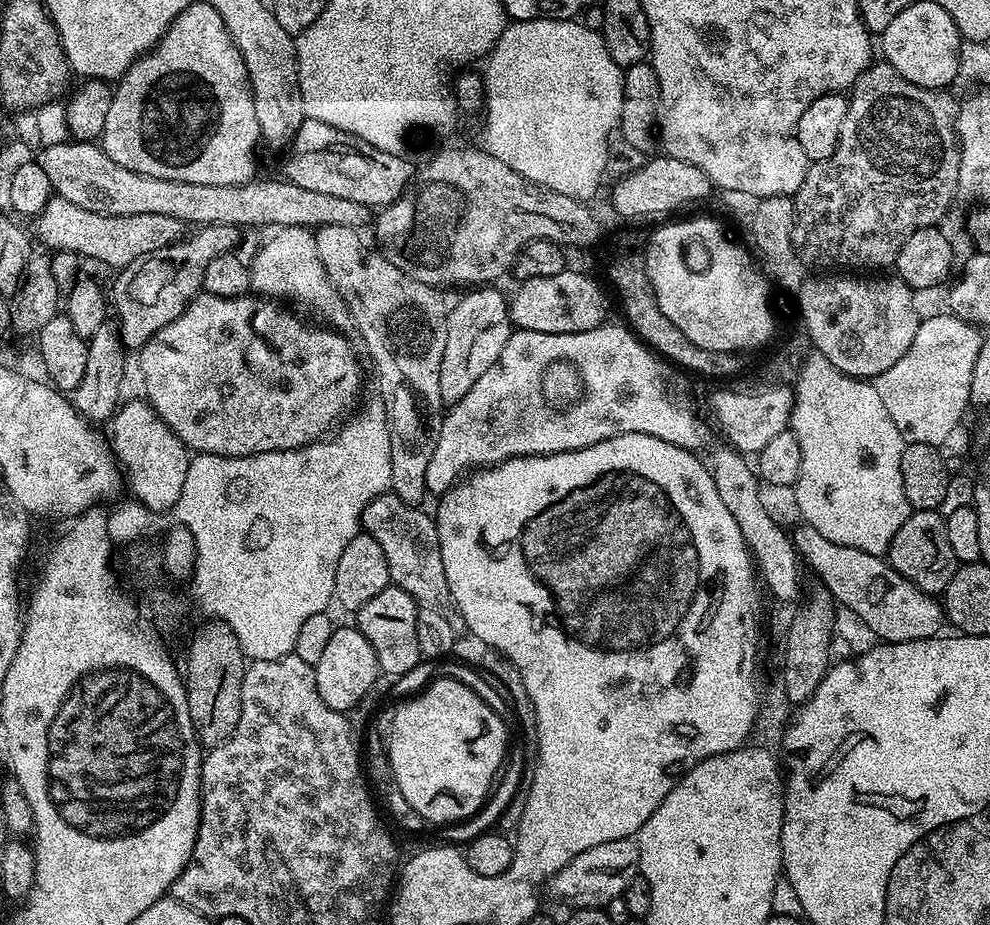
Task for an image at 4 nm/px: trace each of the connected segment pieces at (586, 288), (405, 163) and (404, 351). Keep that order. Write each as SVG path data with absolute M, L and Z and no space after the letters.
M565 270L550 274L550 278L530 278L519 281L516 293L510 296L511 323L522 330L538 330L538 334L578 334L594 330L609 319L608 300L604 292L584 272Z
M307 118L298 126L286 154L282 176L288 183L302 186L302 190L318 190L318 194L350 198L350 202L362 202L373 210L395 202L411 185L414 175L414 164L412 168L408 156L386 154L386 150L378 150L346 130Z
M324 224L316 231L314 244L317 261L327 272L335 293L344 298L350 318L360 334L377 374L379 399L387 414L391 446L391 493L411 506L423 503L428 491L426 469L431 455L437 448L444 403L440 392L440 364L446 345L448 306L433 285L418 282L403 274L383 253L372 256L364 251L364 244L357 229L348 226Z

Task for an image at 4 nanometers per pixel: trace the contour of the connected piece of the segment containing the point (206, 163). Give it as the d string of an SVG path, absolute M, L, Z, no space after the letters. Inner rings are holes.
M193 2L174 18L174 22L166 30L166 34L158 41L151 51L145 53L132 65L132 69L118 81L112 93L109 114L106 116L104 132L99 136L99 143L104 153L118 166L126 166L126 170L134 170L138 174L146 174L150 178L166 178L174 182L198 182L202 186L234 186L246 184L257 175L256 160L252 155L256 152L256 143L261 143L258 117L254 110L251 83L248 80L246 64L238 46L231 40L222 17L214 6L207 2Z

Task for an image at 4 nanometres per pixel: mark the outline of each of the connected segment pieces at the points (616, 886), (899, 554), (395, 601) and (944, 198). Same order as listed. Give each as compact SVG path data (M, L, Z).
M635 839L602 842L602 846L590 846L590 850L582 850L578 858L562 866L562 870L552 876L550 887L554 895L573 900L576 908L607 909L614 898L624 895L639 871L640 851Z
M909 511L906 522L902 522L898 534L894 534L890 542L886 559L897 574L914 582L918 590L933 594L942 594L946 590L950 578L954 578L958 567L958 561L954 558L954 550L946 538L944 516L939 511Z
M395 586L382 590L375 598L370 598L366 606L362 606L354 613L355 627L374 646L374 654L378 654L380 671L388 678L404 676L422 664L422 657L418 650L418 614L420 608L416 600L406 591Z
M887 62L869 64L867 70L857 78L856 83L850 89L846 119L842 122L842 134L838 138L838 146L834 150L834 154L830 154L830 158L807 165L802 178L802 186L796 191L794 197L796 225L792 241L804 265L809 269L820 268L816 270L891 269L898 258L898 250L902 250L906 238L910 238L910 234L914 234L914 230L939 225L940 221L948 215L953 207L952 199L957 199L958 196L958 166L960 165L960 145L956 138L958 100L950 93L951 91L938 88L914 86L914 82L906 82L906 78L902 78L902 74L898 74L898 70L894 70L894 66L890 66Z

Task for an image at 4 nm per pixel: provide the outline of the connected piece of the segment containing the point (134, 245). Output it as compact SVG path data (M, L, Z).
M58 195L49 199L34 223L39 238L48 247L56 248L58 252L98 260L112 266L114 270L122 269L154 250L177 244L186 236L184 221L166 218L166 214L95 214L92 210L75 206Z

